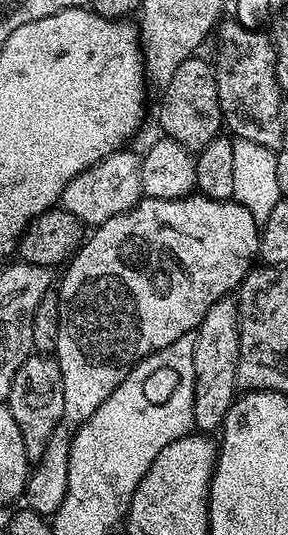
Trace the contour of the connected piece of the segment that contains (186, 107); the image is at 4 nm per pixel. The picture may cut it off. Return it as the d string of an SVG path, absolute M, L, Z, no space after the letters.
M191 55L177 62L174 74L170 77L170 86L166 89L166 98L162 101L162 110L158 121L167 138L190 150L191 154L201 153L212 139L216 139L224 129L224 114L218 102L218 79L213 64L201 61L198 55Z

